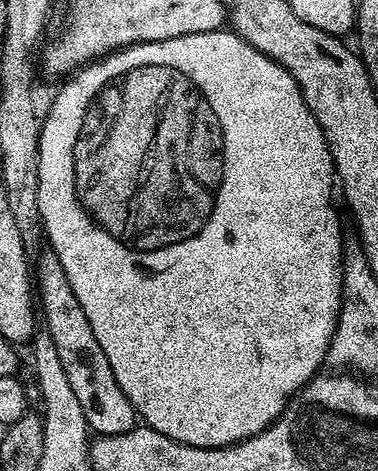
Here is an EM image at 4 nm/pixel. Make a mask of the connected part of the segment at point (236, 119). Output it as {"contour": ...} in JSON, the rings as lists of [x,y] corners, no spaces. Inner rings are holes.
{"contour":[[[222,28],[215,32],[199,32],[191,36],[179,36],[171,40],[158,42],[140,42],[138,46],[129,46],[125,50],[115,50],[104,58],[90,62],[81,67],[68,79],[69,82],[53,98],[49,106],[49,115],[44,115],[39,140],[39,216],[41,230],[49,237],[48,249],[67,272],[67,280],[71,284],[71,292],[75,292],[75,300],[79,300],[79,308],[83,308],[83,316],[87,316],[87,324],[91,324],[91,332],[95,332],[95,340],[99,340],[99,348],[103,348],[103,356],[107,356],[107,364],[111,364],[111,372],[115,372],[115,380],[119,388],[131,400],[137,417],[144,425],[155,432],[167,436],[176,442],[188,446],[215,449],[216,446],[234,446],[244,438],[253,438],[277,421],[277,418],[288,406],[290,398],[302,390],[312,378],[316,378],[321,365],[326,365],[329,345],[337,328],[337,317],[341,312],[341,268],[343,265],[343,245],[341,246],[341,218],[333,207],[333,190],[335,194],[335,171],[333,157],[329,151],[327,140],[323,136],[323,128],[315,120],[311,108],[301,95],[301,89],[278,62],[263,56],[251,44],[243,41],[232,29]]]}

